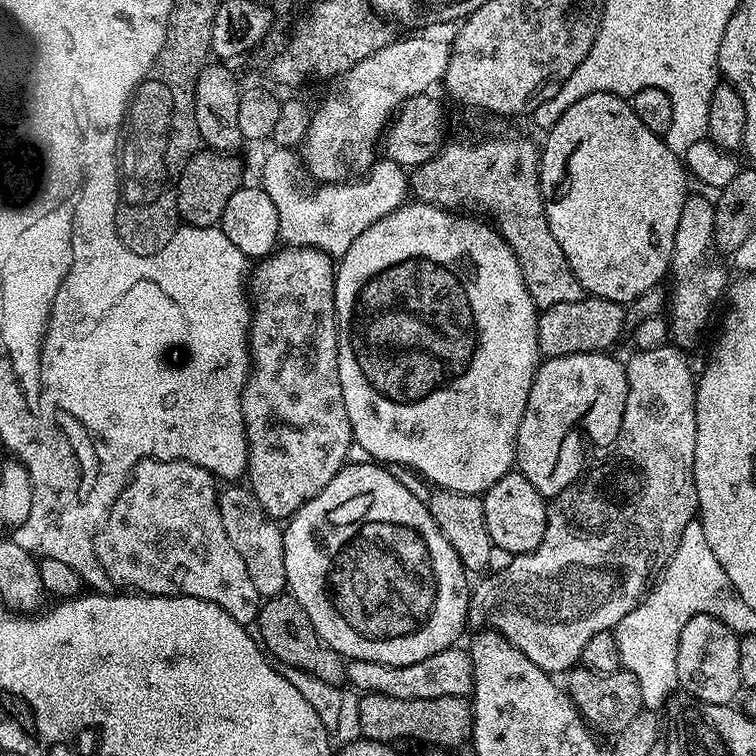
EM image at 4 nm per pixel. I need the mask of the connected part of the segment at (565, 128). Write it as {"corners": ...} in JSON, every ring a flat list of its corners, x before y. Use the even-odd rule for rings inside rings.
{"corners":[[609,92,598,94,586,94,586,98,578,98,570,110,566,110,554,122,554,126,547,129,544,140,544,148,538,152,538,183,540,186,540,198,544,201,544,217,550,228,550,234,554,234,554,242,562,248,562,254,566,256,566,262,570,270,578,278,578,282,584,287,585,293,601,296,603,300,613,300,616,304,631,305,646,290,657,287,660,279,667,277,672,263,672,251,674,250,674,230,678,230,678,214,682,214,682,206,689,191,690,176,686,171,686,165,674,150,670,150,668,140,663,136,654,134,642,126,638,114,634,114,631,103,625,97,615,96]]}

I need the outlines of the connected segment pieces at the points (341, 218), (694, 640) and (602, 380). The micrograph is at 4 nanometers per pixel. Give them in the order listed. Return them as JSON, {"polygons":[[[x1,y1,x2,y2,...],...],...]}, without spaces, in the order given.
{"polygons":[[[277,148,271,149,271,151,262,164,258,182,267,197,274,202,275,210,278,212,280,235,284,232,284,220,288,220,288,236,281,241,289,247,317,248,334,258,339,258,344,255,363,230,368,229,374,222,380,221,387,213,393,212,405,203,410,190,407,171,393,160,382,158,372,165,365,178,328,182,319,185,316,192,304,192,297,184,298,170,302,166,295,151,293,149]],[[698,614,682,626,682,638,678,638,678,658,676,659,676,679,679,687,687,695,711,704,732,704,736,691,741,691,738,656,740,636,726,626,724,621]],[[607,351,583,352,569,356,549,356,536,369,536,377,530,386,530,394,526,402,526,410,522,414,522,422,516,435,515,467,538,490,551,498,562,494,580,479,584,468,584,447,587,444,597,444,607,449,615,444,626,406,628,379,624,373,625,365,620,364,614,357,608,356]]]}

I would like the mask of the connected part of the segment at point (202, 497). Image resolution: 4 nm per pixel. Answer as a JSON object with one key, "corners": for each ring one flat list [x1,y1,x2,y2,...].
{"corners":[[145,459,137,462,132,468,132,475,124,489,118,494,118,498,112,504,108,516,104,520,102,530,96,533,96,557,104,573,111,578,113,585,131,590,136,594,145,596,189,596,190,598,202,598,214,602,214,606,222,606,230,618,234,618,239,624,248,625,256,622,256,615,260,613,262,597,258,590,254,590,254,582,250,582,250,573,246,570,246,562,242,562,242,554,230,546,230,538,226,538,226,530,222,530,222,518,218,514,218,480,212,473,207,472,202,466,191,464,189,460,152,460]]}

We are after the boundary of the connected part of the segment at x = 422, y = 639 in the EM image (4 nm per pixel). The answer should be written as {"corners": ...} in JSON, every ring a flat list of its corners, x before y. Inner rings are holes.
{"corners":[[376,462,368,464,352,464,340,469,340,473,310,502,306,502,295,514,288,517,284,534,284,557,286,558,287,591,310,614,310,622,314,622,314,630,335,652,348,660,369,660,370,662,386,662,390,666,406,666,410,662,422,662,422,658,430,658,430,654,438,654,438,650,453,647,460,636,460,631,470,620,470,584,468,588,469,573,464,564,454,554,454,546,446,542,438,522,430,514,427,503,419,500,398,477,395,471,381,466]]}

